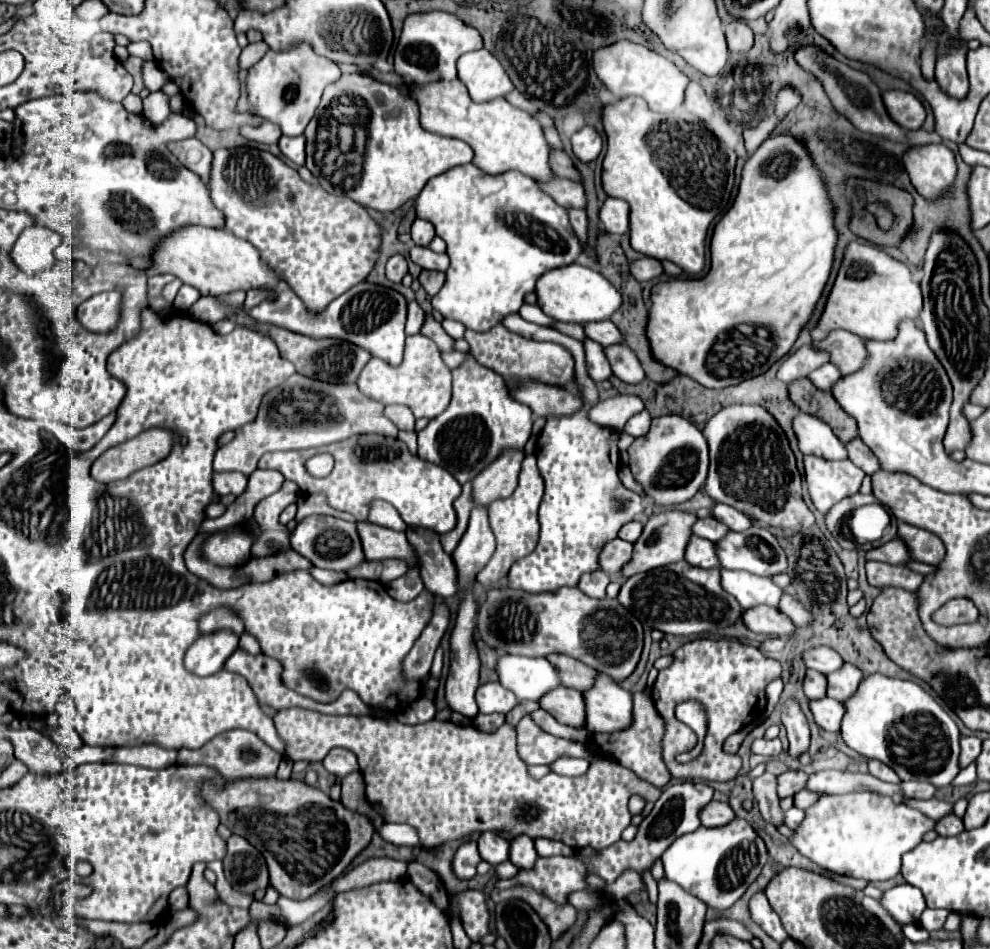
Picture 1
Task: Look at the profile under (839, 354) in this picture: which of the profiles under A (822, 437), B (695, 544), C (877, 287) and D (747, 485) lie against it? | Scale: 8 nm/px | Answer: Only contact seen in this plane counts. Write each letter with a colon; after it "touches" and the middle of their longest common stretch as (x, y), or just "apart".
A: apart
B: apart
C: touches (841, 329)
D: apart

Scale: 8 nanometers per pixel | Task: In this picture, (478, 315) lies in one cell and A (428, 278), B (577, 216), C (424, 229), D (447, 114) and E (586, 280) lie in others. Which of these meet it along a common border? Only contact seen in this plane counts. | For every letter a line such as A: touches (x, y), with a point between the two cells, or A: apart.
A: touches (441, 286)
B: touches (571, 228)
C: touches (428, 221)
D: touches (521, 173)
E: touches (552, 269)

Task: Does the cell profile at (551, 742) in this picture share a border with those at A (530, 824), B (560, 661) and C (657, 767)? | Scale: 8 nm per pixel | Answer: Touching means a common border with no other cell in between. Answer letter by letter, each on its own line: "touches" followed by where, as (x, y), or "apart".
A: touches (516, 747)
B: apart
C: touches (592, 751)

